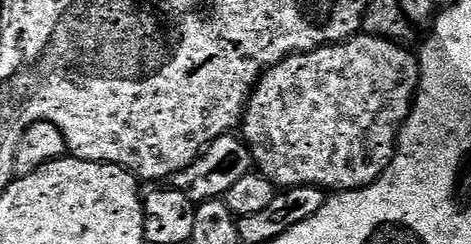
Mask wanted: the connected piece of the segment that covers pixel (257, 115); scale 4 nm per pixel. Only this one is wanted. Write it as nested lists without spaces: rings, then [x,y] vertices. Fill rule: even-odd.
[[[358,32],[343,42],[333,43],[332,46],[319,46],[314,50],[303,50],[299,54],[290,54],[288,58],[268,67],[252,87],[251,97],[247,102],[247,120],[249,116],[249,130],[253,133],[250,138],[247,138],[247,146],[251,151],[256,173],[261,174],[277,188],[319,186],[326,192],[340,192],[342,190],[359,190],[362,186],[371,185],[385,169],[391,157],[398,129],[409,113],[411,99],[416,89],[419,62],[414,55],[412,58],[403,47],[405,46],[396,41]],[[264,126],[265,134],[257,134]]]

